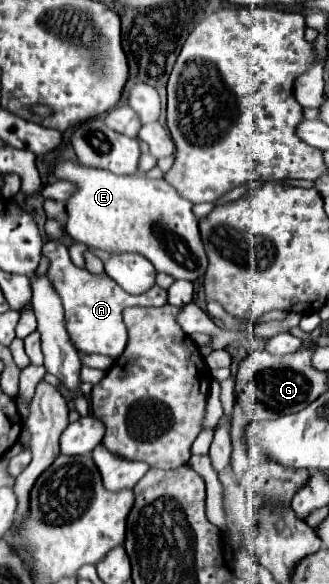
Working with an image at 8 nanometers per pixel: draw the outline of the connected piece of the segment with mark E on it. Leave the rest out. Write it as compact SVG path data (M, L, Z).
M72 161L58 163L54 173L58 179L74 181L78 185L78 191L66 201L66 209L68 209L66 233L74 241L110 253L140 253L154 265L156 271L166 273L174 279L196 281L206 273L208 257L200 241L198 219L192 213L192 203L180 197L166 179L148 179L144 175L114 175L104 169L92 169Z

